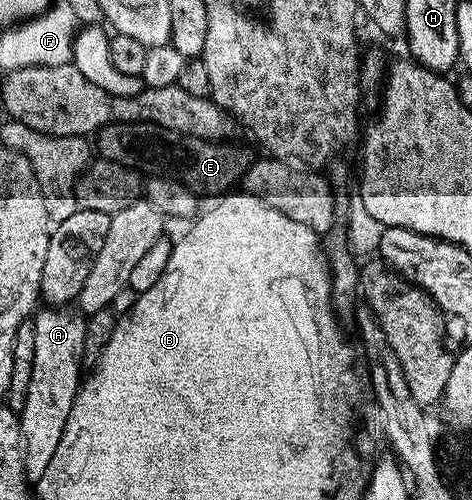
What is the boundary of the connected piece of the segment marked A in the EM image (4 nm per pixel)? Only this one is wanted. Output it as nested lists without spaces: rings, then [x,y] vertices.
[[[45,307],[35,315],[35,356],[27,386],[25,404],[20,409],[21,432],[26,437],[25,471],[32,484],[38,483],[56,454],[72,404],[82,383],[82,358],[86,349],[87,319],[73,307]]]

